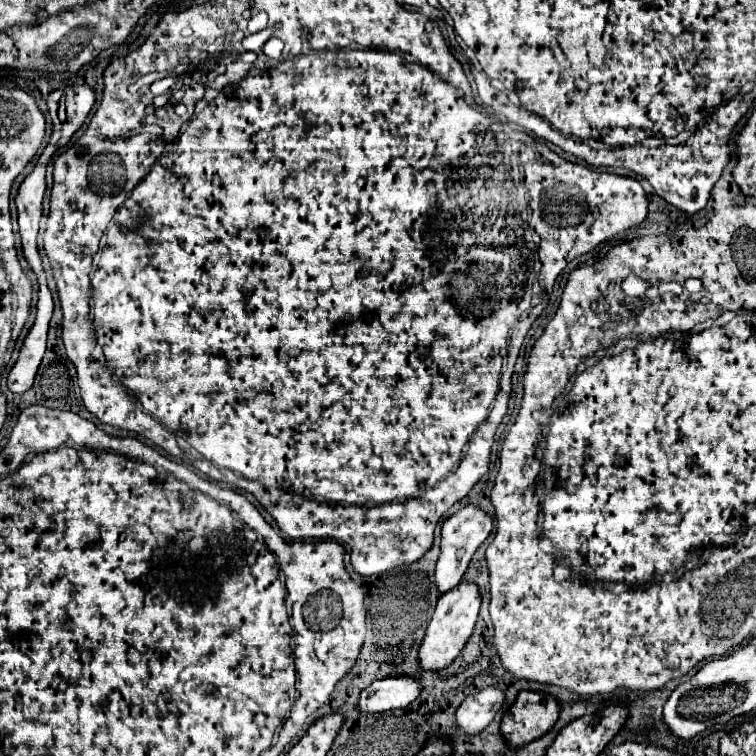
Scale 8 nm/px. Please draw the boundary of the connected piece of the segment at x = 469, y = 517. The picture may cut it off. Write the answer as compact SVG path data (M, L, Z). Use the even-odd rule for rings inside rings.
M474 504L460 508L442 524L442 544L440 544L442 552L440 552L440 558L436 564L436 586L440 592L452 590L462 580L472 554L490 536L490 532L492 532L492 518Z

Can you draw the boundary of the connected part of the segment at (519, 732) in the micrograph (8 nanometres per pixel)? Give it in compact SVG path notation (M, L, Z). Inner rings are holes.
M522 690L502 718L502 736L510 746L528 744L544 736L558 720L558 700L544 692Z

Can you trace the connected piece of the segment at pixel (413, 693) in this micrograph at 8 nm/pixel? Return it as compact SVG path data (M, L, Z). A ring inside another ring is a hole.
M388 676L372 682L360 694L362 712L386 712L394 708L406 708L422 692L422 684L410 676Z

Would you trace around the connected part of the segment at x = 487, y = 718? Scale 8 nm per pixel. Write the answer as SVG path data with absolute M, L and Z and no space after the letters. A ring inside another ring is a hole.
M486 686L470 694L456 710L456 724L468 736L484 730L504 704L504 692L498 686Z

